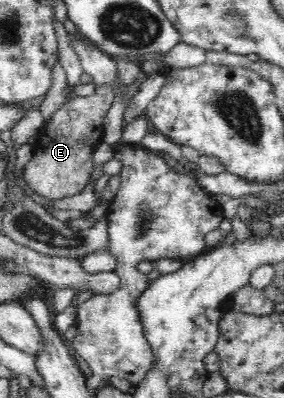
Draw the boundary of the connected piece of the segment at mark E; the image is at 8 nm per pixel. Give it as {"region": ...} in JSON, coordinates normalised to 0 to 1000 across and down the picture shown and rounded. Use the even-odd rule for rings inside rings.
{"region":[[[408,148],[415,186],[391,211],[335,211],[331,231],[310,241],[246,241],[225,266],[183,286],[176,312],[151,317],[116,364],[116,394],[88,415],[77,447],[127,487],[169,503],[211,503],[261,492],[296,477],[324,437],[324,387],[359,357],[359,322],[380,271],[412,241],[408,226],[430,214],[458,216],[486,183],[500,181],[486,156]]]}

